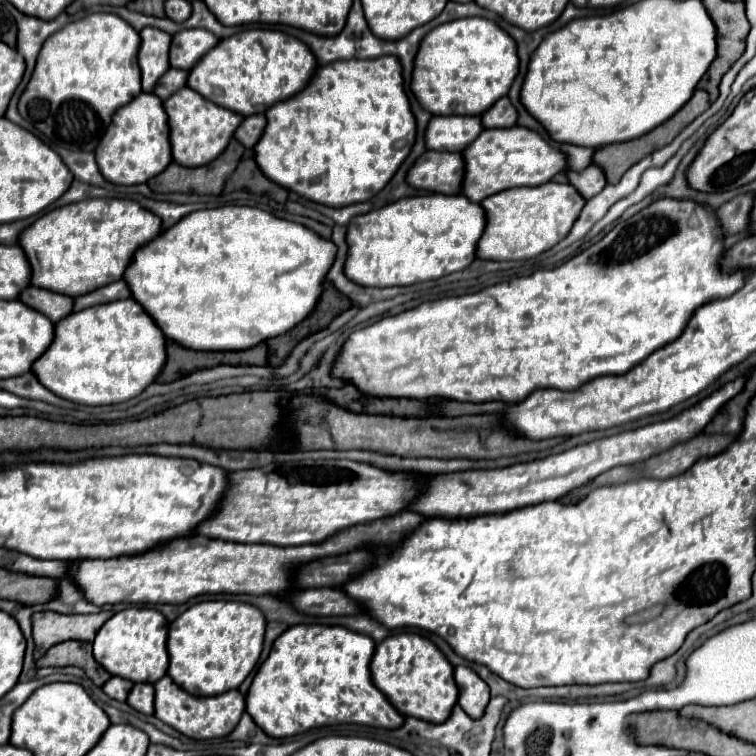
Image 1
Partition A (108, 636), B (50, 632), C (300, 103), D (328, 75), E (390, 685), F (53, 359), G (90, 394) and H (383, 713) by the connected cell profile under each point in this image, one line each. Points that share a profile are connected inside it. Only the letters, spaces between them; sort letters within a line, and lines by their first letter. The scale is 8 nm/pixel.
A
B
C D
E
F G
H

